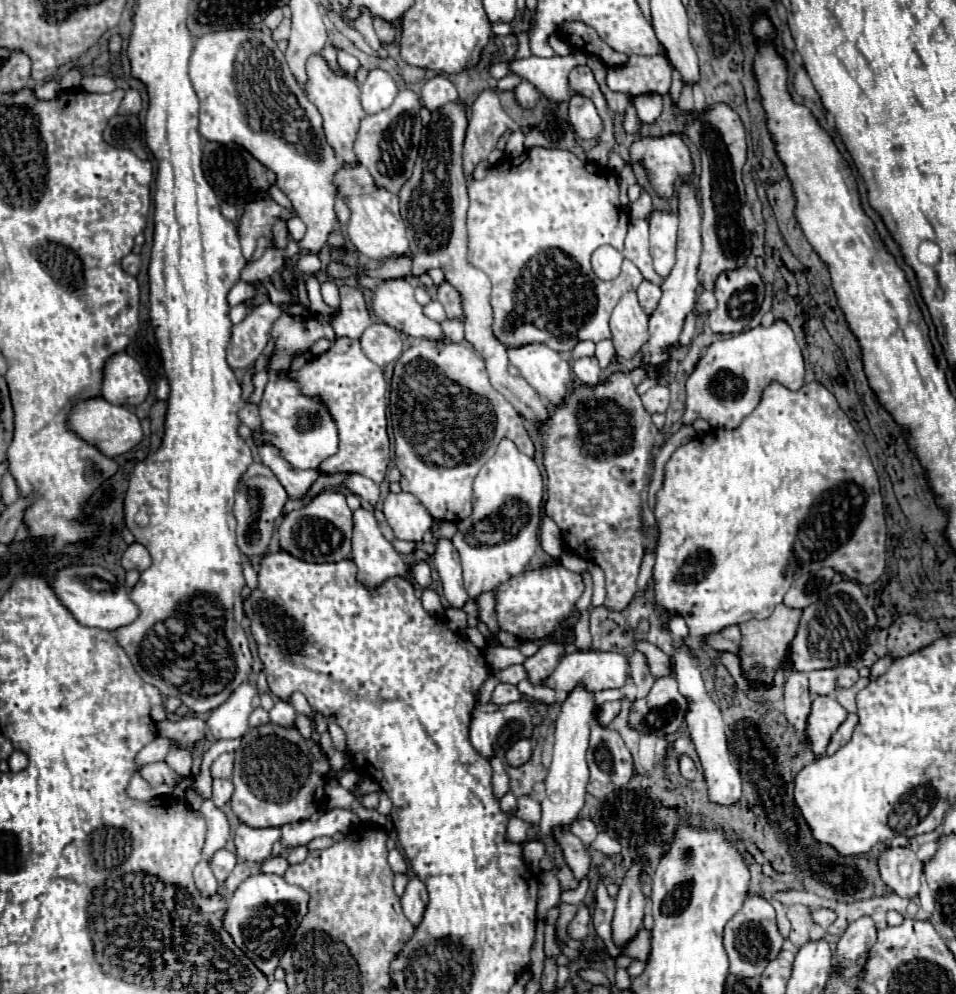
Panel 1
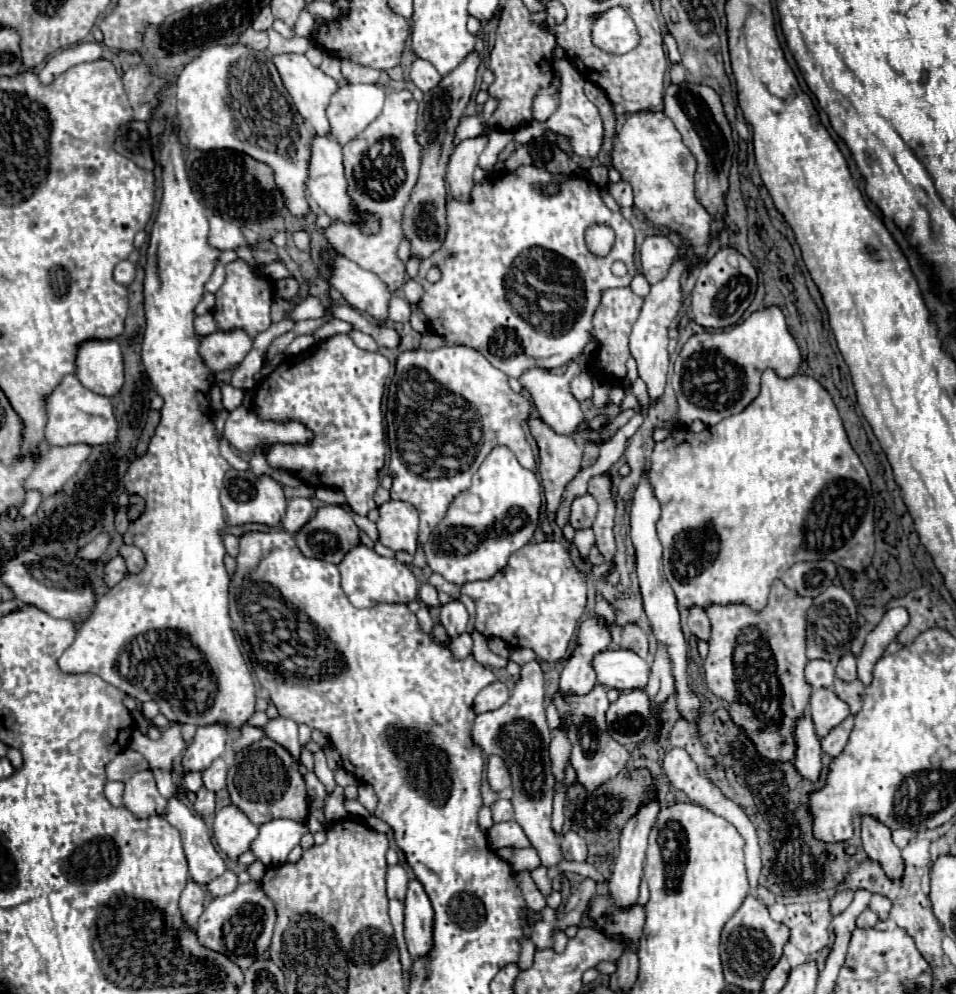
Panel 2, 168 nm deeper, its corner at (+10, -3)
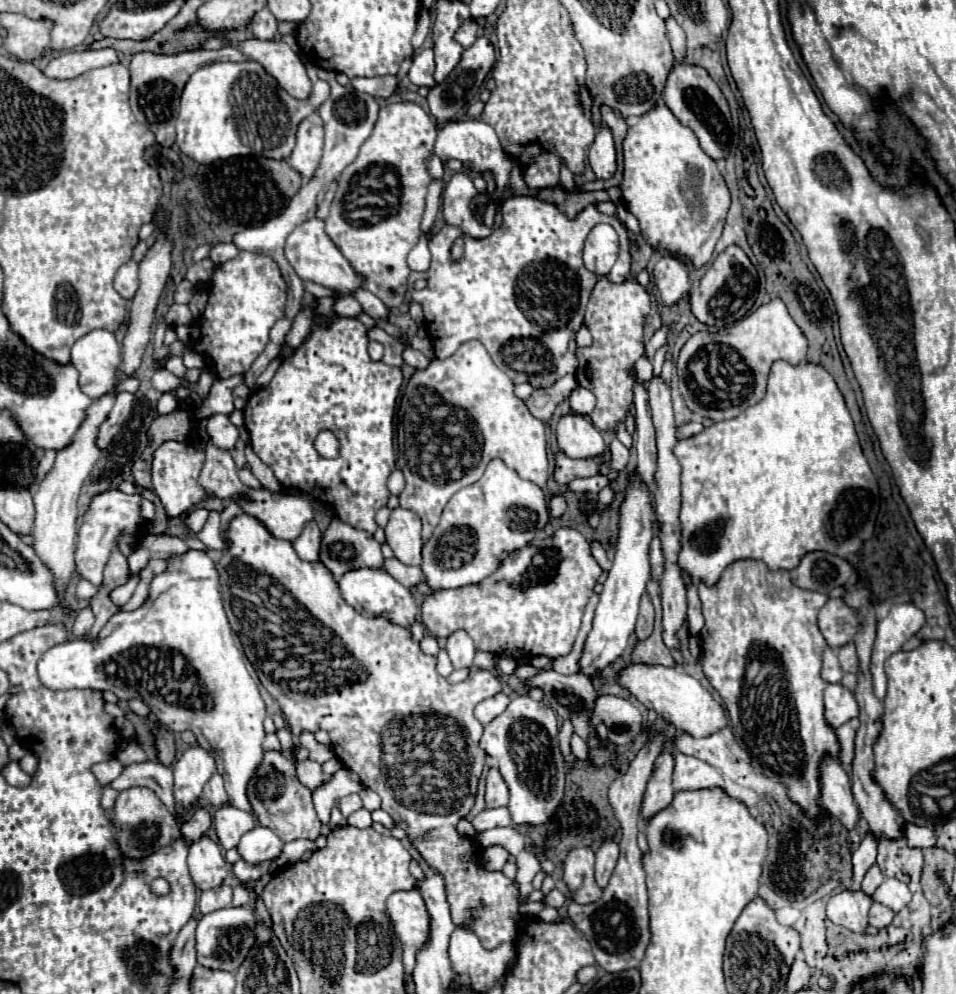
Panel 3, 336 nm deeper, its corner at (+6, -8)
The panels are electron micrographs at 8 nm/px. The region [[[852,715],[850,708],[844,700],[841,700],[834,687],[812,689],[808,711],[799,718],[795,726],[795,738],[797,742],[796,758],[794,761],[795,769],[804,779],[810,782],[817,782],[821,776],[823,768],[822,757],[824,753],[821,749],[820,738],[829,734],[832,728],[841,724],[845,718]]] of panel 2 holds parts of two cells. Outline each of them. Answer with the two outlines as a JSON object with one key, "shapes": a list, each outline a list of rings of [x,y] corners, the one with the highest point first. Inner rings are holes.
{"shapes":[[[[834,687],[812,689],[808,711],[819,738],[852,715],[848,704],[834,692]]],[[[809,711],[799,718],[795,726],[797,742],[795,769],[804,779],[817,782],[823,768],[821,740],[817,736]]]]}

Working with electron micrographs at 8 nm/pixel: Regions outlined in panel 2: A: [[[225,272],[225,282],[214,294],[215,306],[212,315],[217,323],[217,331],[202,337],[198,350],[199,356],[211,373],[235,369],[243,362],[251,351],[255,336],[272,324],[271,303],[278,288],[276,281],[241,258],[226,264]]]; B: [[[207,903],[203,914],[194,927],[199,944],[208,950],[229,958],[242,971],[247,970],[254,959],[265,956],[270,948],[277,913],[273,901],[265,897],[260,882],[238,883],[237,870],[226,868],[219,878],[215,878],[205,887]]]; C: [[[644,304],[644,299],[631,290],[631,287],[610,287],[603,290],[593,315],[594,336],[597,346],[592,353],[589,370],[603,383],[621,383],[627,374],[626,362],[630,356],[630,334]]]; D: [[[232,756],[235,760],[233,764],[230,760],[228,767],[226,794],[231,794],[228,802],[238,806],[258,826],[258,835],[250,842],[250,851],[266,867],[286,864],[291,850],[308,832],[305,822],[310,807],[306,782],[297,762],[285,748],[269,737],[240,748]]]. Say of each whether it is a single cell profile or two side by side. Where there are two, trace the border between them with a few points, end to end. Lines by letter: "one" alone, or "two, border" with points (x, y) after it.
A: two, border (217, 331), (242, 329), (252, 339)
B: two, border (238, 883), (230, 893), (209, 899)
C: one
D: two, border (304, 823), (287, 818), (278, 818), (261, 823), (258, 826)

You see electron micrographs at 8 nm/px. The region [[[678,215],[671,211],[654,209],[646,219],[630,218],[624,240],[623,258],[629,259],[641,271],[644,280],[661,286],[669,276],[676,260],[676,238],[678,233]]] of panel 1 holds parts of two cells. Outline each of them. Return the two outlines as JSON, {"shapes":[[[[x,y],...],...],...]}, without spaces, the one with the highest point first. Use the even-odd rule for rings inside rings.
{"shapes":[[[[654,209],[648,216],[648,244],[655,271],[666,278],[676,260],[678,215]]],[[[630,218],[624,240],[623,258],[629,259],[641,271],[644,280],[661,286],[664,278],[655,271],[648,244],[648,218]]]]}

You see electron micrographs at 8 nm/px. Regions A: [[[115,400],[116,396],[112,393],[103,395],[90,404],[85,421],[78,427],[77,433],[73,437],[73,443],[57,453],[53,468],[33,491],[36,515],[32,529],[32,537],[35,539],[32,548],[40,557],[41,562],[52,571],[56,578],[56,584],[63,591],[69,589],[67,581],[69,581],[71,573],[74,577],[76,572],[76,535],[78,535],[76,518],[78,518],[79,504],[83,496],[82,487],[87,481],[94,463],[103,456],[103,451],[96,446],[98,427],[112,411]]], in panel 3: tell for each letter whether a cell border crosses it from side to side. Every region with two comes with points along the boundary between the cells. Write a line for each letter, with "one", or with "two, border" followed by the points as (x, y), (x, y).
A: one

